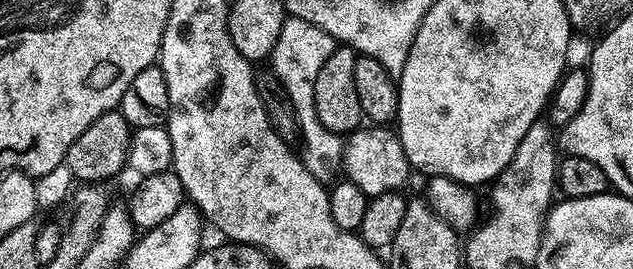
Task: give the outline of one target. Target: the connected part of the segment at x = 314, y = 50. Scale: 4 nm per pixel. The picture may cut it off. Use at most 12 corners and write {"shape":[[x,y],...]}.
{"shape":[[303,18],[279,30],[271,70],[295,110],[300,158],[332,181],[342,133],[315,114],[315,78],[335,41]]}

